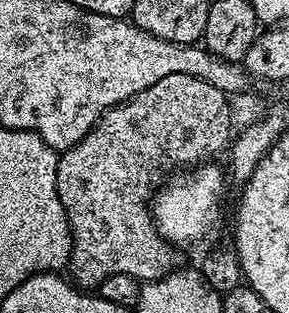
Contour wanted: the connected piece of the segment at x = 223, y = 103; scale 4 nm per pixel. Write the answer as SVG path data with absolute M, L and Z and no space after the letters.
M179 73L164 75L164 79L152 83L152 87L107 109L88 136L71 149L61 150L56 187L74 240L68 269L74 272L73 280L79 286L96 287L108 279L108 275L117 273L150 273L146 275L159 278L175 272L175 246L158 233L150 204L162 173L168 172L173 165L210 163L229 150L232 144L230 101L227 94L212 87L212 83L204 83L204 79Z

